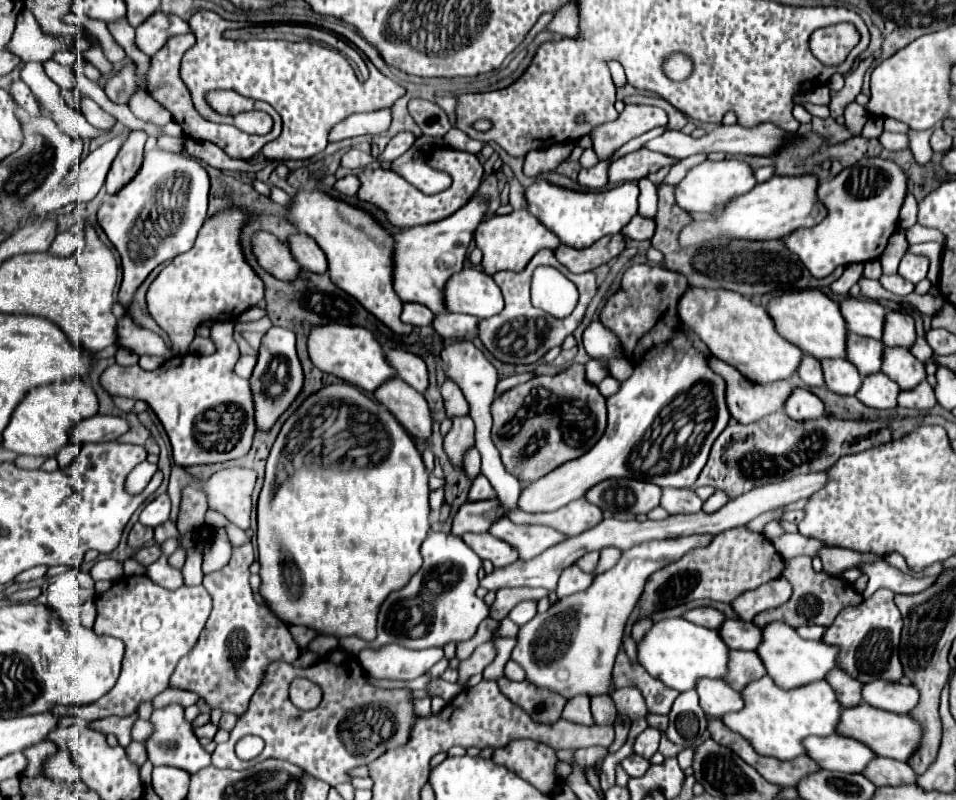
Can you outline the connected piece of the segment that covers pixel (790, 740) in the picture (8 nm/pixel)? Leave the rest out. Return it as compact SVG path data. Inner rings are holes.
M767 675L749 683L741 695L745 699L745 709L739 713L723 715L723 723L731 731L743 735L759 755L775 757L779 761L791 761L799 755L807 755L803 739L809 735L835 735L843 713L843 707L827 681L815 681L811 685L785 691Z

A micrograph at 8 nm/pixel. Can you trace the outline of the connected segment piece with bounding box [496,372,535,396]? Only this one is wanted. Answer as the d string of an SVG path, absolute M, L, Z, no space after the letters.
M526 372L520 375L514 375L500 379L496 386L496 395L501 395L503 392L511 389L514 385L525 383L533 377L535 377L533 372Z

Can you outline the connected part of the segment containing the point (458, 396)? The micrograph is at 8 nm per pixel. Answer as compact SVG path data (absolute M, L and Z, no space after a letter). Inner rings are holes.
M445 379L445 383L441 385L441 395L445 399L445 409L447 409L449 419L455 415L467 415L469 413L469 403L465 401L465 395L461 393L461 389L455 381Z

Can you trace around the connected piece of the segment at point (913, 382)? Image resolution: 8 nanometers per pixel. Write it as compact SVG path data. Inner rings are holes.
M885 347L881 371L887 377L891 377L903 391L917 387L917 383L921 383L927 377L925 365L919 359L915 359L909 349L901 347Z

